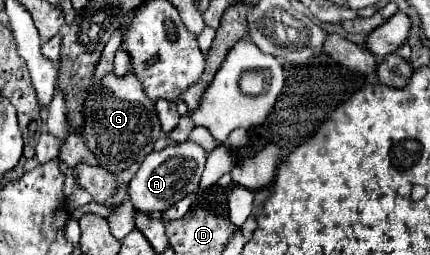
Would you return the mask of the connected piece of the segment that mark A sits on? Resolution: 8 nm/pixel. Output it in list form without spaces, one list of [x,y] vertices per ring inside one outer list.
[[[194,142],[166,146],[160,152],[148,154],[144,158],[140,170],[128,184],[128,196],[134,204],[134,208],[144,214],[162,212],[162,210],[170,208],[172,204],[176,204],[178,200],[182,200],[184,196],[188,196],[190,192],[194,192],[198,188],[200,176],[204,172],[204,164],[206,164],[206,152]]]

